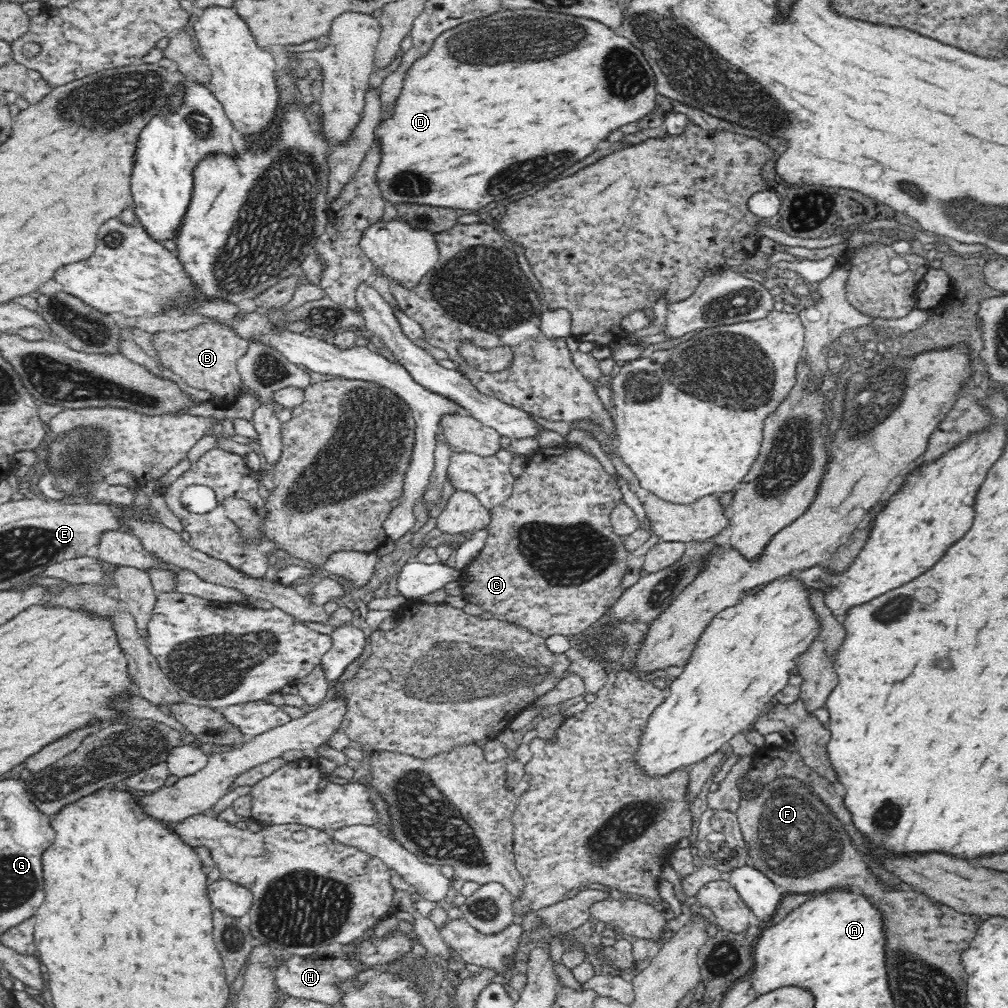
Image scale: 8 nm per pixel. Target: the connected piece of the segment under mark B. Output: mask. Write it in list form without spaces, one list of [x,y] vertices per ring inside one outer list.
[[[201,323],[194,328],[186,331],[162,331],[150,333],[150,342],[162,362],[162,366],[170,372],[174,372],[176,376],[184,379],[184,382],[192,388],[198,390],[208,390],[212,394],[211,402],[222,408],[230,408],[232,404],[236,404],[238,396],[243,395],[242,386],[244,379],[240,375],[240,371],[236,364],[240,358],[248,352],[249,343],[241,338],[238,338],[230,329],[216,323]]]

